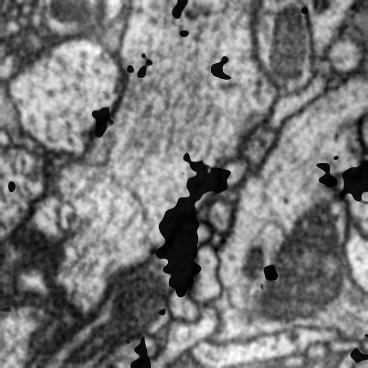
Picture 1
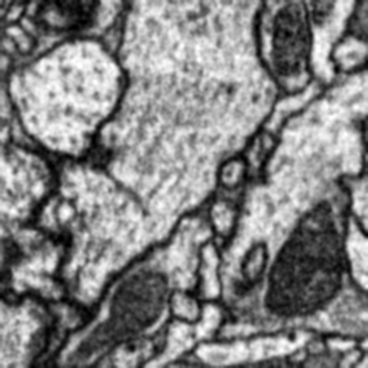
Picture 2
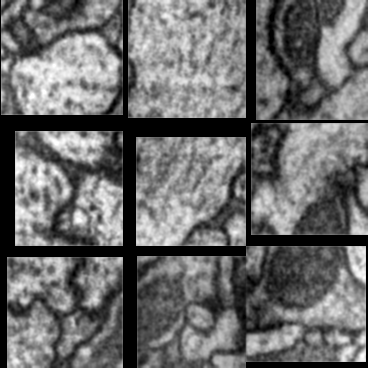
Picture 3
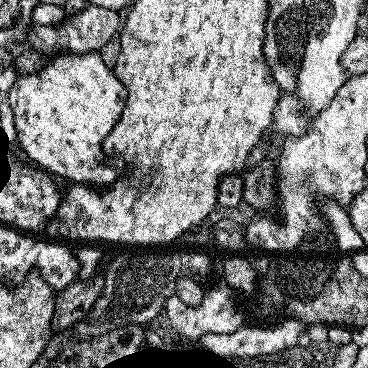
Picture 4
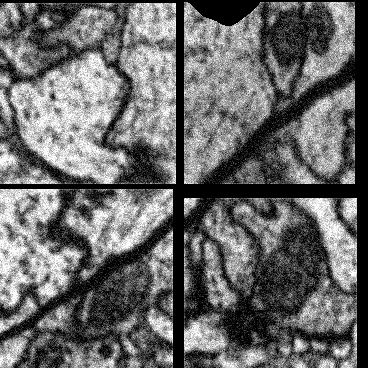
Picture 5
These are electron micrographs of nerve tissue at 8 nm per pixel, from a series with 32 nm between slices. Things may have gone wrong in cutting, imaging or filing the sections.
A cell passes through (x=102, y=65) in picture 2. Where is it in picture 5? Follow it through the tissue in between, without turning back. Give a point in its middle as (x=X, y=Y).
(x=63, y=117)

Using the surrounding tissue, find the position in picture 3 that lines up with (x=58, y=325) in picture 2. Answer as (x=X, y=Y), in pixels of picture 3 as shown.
(x=65, y=336)

